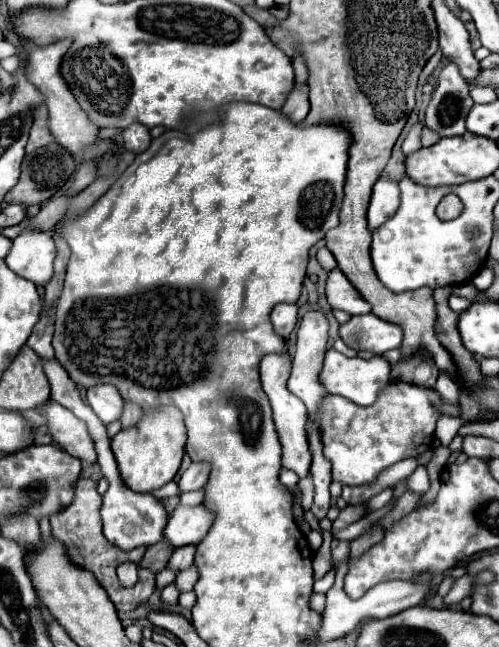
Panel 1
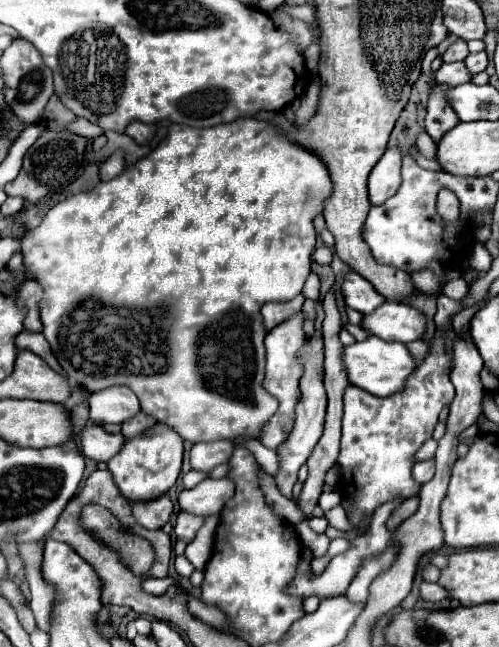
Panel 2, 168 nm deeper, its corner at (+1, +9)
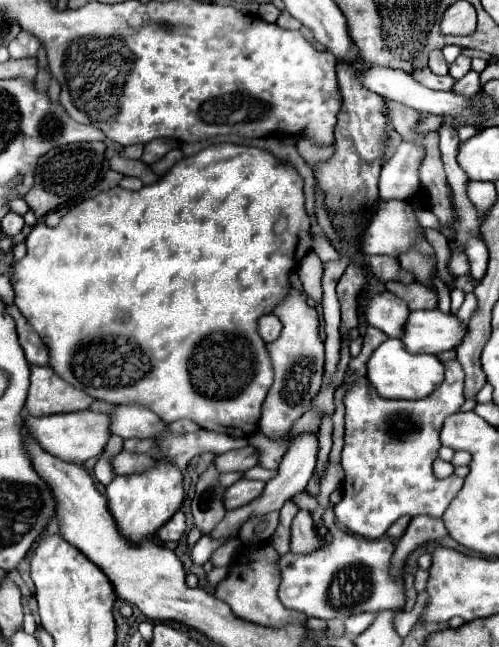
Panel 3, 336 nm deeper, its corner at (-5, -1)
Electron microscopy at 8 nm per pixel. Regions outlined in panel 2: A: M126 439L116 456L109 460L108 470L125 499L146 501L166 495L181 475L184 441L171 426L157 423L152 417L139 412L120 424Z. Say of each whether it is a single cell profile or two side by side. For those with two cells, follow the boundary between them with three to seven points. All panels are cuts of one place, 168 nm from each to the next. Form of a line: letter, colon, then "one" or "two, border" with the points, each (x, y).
A: two, border (156, 424), (141, 432), (126, 439)

